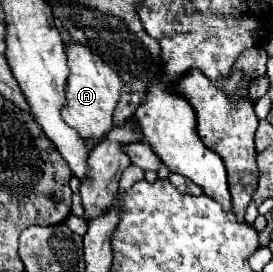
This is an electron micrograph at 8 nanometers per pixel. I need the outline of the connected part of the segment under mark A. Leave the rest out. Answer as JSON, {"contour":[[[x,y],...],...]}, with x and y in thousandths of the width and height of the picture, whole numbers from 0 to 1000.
{"contour":[[[286,154],[242,162],[242,213],[256,279],[242,294],[242,382],[227,390],[227,441],[286,478],[300,507],[381,500],[410,471],[410,412],[440,360],[447,294],[359,206],[344,206],[315,169]]]}

